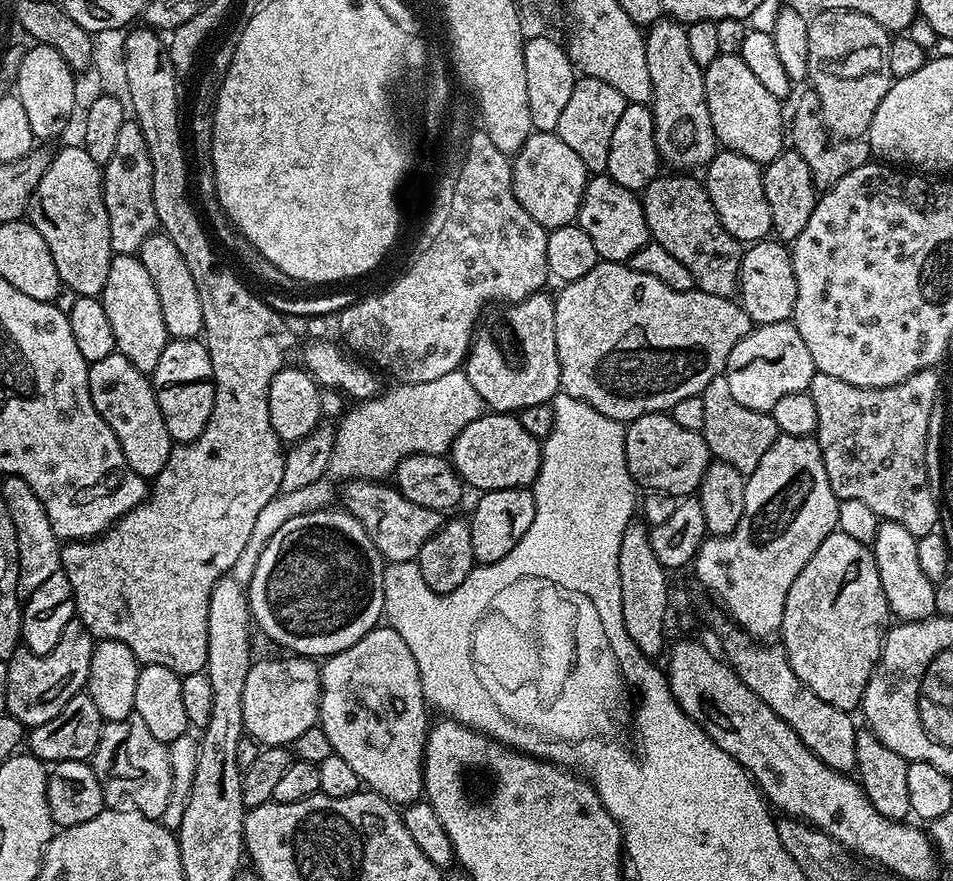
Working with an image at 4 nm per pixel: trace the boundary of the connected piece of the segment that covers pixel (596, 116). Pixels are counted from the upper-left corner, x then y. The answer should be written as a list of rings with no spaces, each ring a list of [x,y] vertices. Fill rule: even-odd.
[[[581,75],[574,86],[574,94],[570,94],[570,102],[566,102],[566,110],[562,110],[562,118],[558,118],[556,136],[582,158],[589,173],[607,173],[610,162],[610,137],[614,135],[614,126],[618,126],[618,118],[622,118],[625,99],[614,86],[602,82],[593,76]]]

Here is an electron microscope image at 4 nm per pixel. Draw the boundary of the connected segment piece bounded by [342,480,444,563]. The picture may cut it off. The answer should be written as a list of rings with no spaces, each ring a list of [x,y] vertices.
[[[357,480],[345,488],[348,489],[344,492],[343,507],[351,512],[354,518],[358,518],[358,522],[362,522],[366,534],[370,534],[374,546],[387,563],[416,560],[421,546],[443,524],[443,513],[411,502],[391,483]]]

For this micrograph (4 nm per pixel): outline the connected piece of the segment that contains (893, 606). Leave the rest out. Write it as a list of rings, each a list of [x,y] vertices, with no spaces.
[[[886,520],[877,523],[876,538],[870,547],[878,566],[878,578],[882,578],[882,590],[886,594],[889,613],[900,622],[930,620],[937,615],[934,606],[936,585],[926,578],[918,560],[918,537],[910,534],[906,526]]]

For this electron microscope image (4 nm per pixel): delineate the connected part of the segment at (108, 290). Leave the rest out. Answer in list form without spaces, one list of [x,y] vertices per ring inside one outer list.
[[[113,255],[110,274],[106,274],[106,286],[98,298],[104,304],[106,318],[110,318],[116,351],[134,362],[140,372],[151,374],[154,366],[158,366],[158,358],[162,358],[162,350],[166,350],[170,337],[162,319],[158,290],[154,290],[154,281],[150,279],[146,266],[142,266],[139,255]]]

